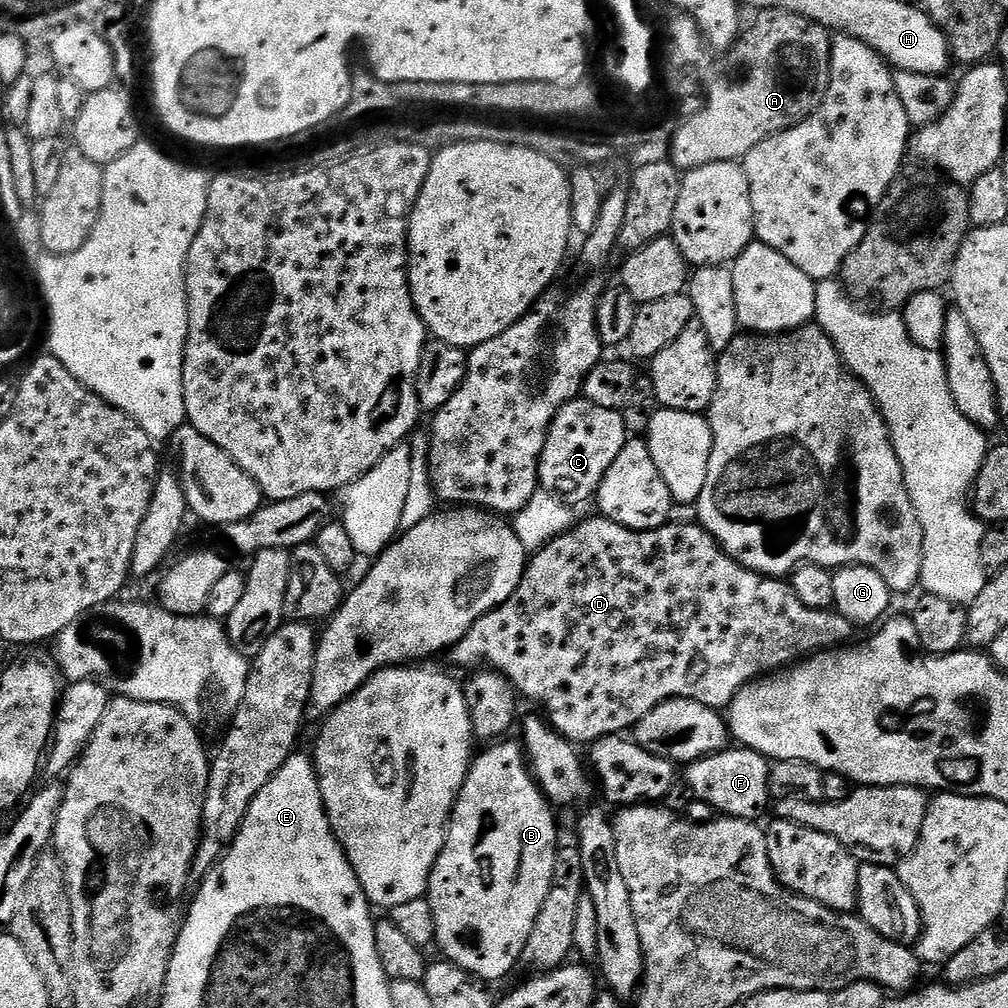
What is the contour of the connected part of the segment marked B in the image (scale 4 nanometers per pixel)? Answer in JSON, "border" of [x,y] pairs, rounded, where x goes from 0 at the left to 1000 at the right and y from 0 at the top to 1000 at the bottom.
{"border":[[[508,732],[499,736],[488,736],[483,739],[481,746],[471,747],[468,761],[464,764],[464,771],[454,788],[452,798],[448,802],[448,808],[444,814],[440,838],[431,855],[431,863],[425,872],[425,884],[423,891],[427,895],[427,903],[431,903],[431,919],[433,920],[433,937],[438,940],[439,951],[452,956],[458,962],[462,962],[467,968],[477,973],[496,972],[508,964],[512,955],[517,955],[520,939],[526,931],[526,923],[530,923],[530,915],[534,911],[534,903],[538,903],[538,895],[542,895],[542,887],[546,887],[546,875],[550,871],[550,855],[552,854],[552,822],[554,813],[548,811],[549,799],[540,791],[540,785],[532,779],[528,771],[528,764],[524,761],[519,741],[512,738]]]}

